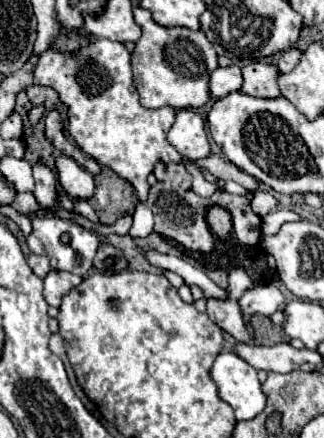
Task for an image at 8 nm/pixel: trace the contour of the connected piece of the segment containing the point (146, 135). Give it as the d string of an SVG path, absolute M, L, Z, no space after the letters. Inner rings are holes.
M91 38L91 46L83 48L77 56L65 56L47 48L39 58L35 70L35 84L51 86L59 92L67 106L69 134L75 142L99 164L113 168L121 178L131 182L139 194L139 204L133 214L129 234L145 238L153 232L153 212L147 208L149 184L147 176L155 164L181 162L181 154L167 142L167 132L175 120L175 108L149 110L139 102L139 92L131 74L131 54L121 42Z

